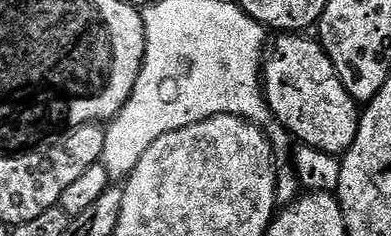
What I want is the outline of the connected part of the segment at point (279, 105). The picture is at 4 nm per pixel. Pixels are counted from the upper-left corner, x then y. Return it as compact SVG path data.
M283 33L274 38L273 48L264 60L261 84L271 115L296 142L317 151L342 155L353 147L359 130L360 106L345 91L337 67L318 40L299 33Z

